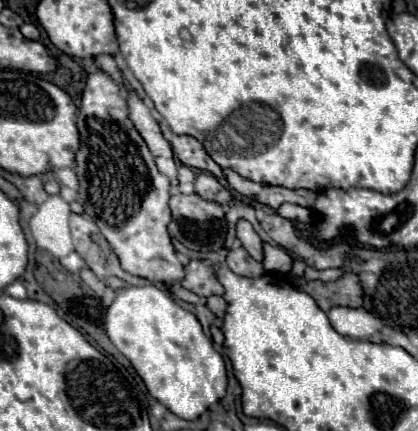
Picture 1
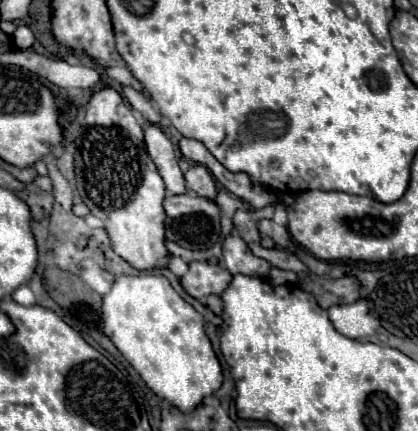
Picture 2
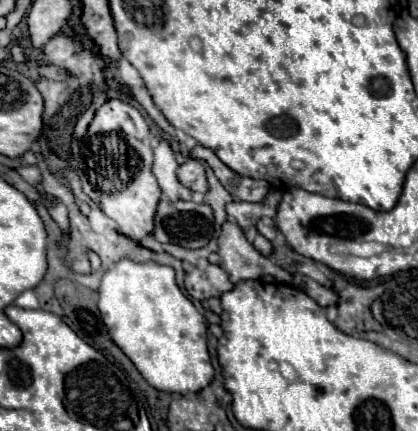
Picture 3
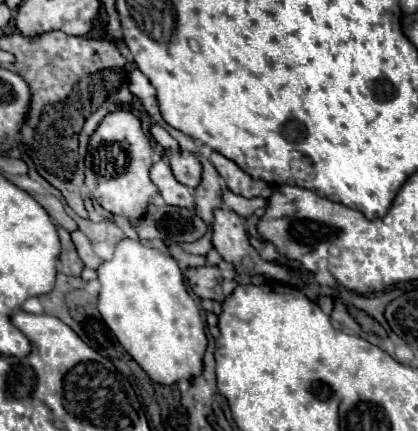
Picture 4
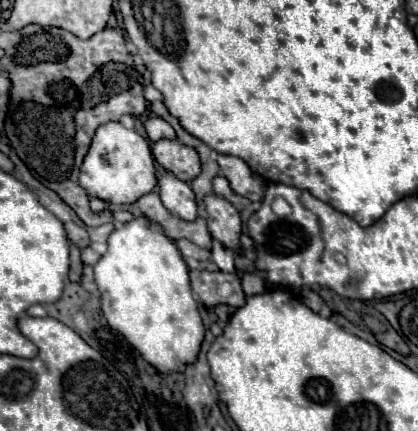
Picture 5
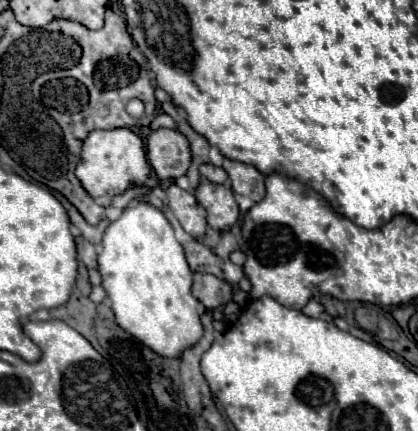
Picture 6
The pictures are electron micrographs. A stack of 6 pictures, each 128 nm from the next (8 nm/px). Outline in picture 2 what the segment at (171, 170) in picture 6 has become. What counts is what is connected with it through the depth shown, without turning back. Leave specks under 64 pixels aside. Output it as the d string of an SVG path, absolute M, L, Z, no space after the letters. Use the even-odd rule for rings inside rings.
M202 164L190 166L184 172L184 180L186 180L186 188L194 190L198 196L204 196L208 200L216 198L216 182L206 166L202 166Z

